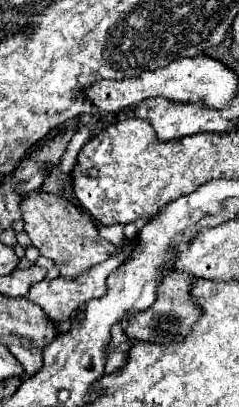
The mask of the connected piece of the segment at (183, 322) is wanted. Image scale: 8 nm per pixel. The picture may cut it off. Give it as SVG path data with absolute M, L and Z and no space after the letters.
M164 271L160 283L158 283L158 293L156 301L152 307L146 311L136 311L134 315L130 313L124 323L124 331L132 341L154 341L154 343L174 343L190 331L194 319L200 315L200 307L192 301L190 297L190 285L192 277L186 275L184 271Z

